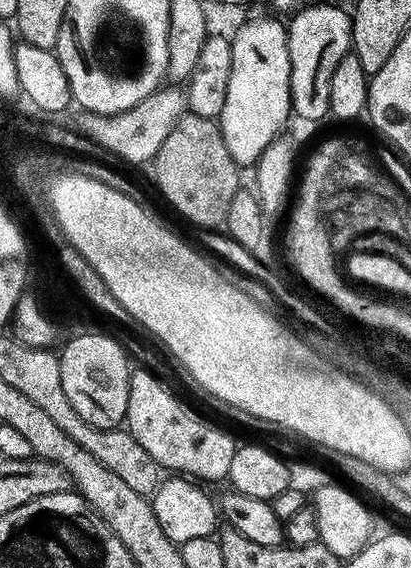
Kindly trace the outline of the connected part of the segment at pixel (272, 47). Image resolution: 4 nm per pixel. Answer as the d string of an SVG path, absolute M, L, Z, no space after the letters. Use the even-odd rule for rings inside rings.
M270 17L246 21L232 33L230 46L232 75L228 77L224 111L216 121L232 154L259 155L280 137L286 120L292 117L287 26Z

